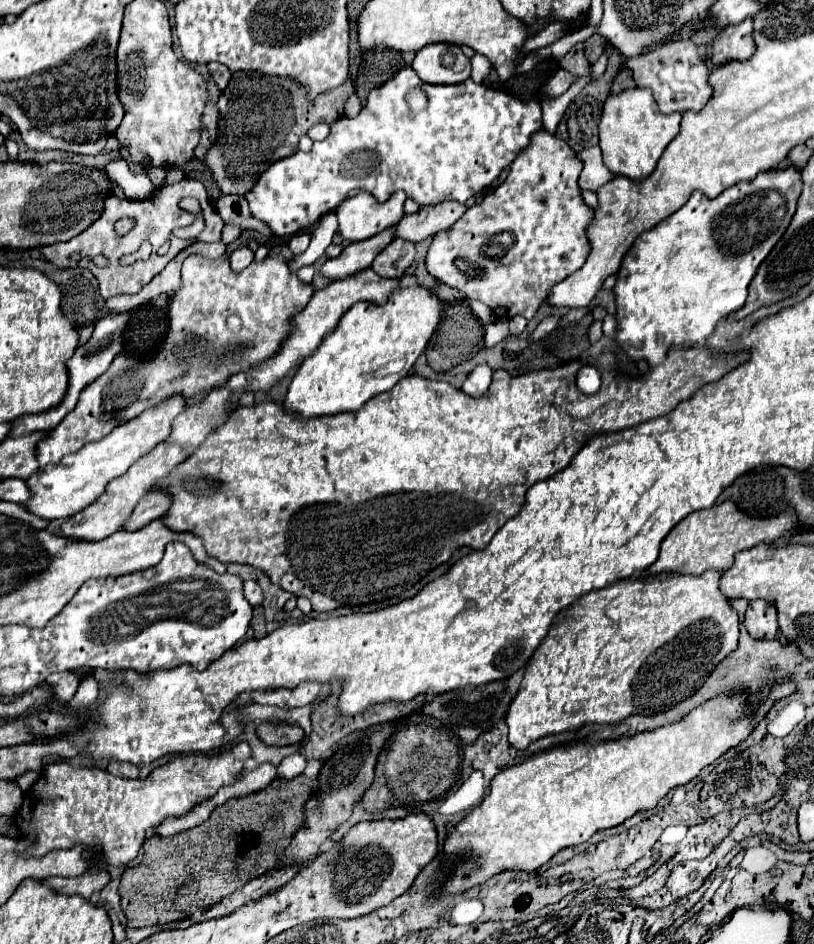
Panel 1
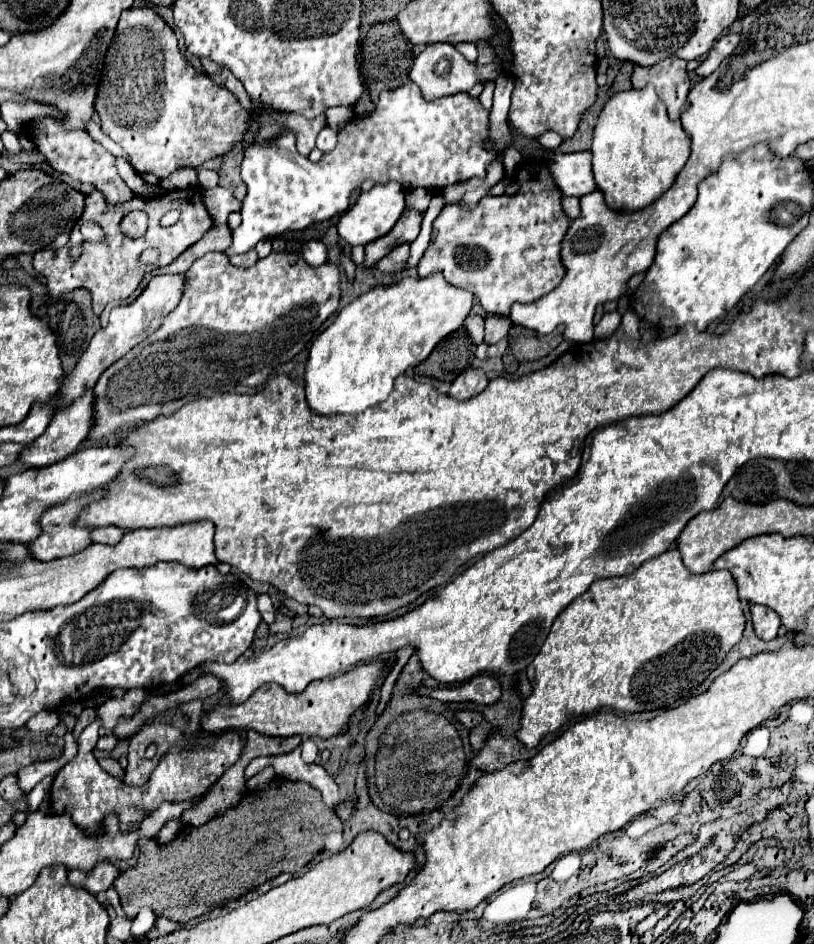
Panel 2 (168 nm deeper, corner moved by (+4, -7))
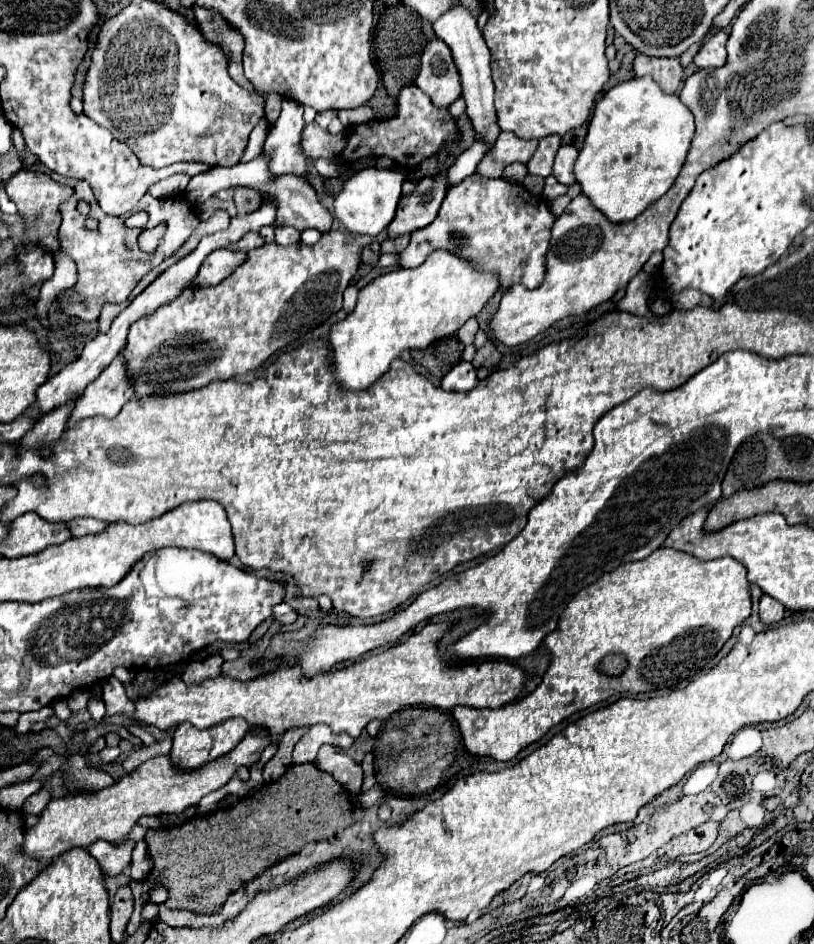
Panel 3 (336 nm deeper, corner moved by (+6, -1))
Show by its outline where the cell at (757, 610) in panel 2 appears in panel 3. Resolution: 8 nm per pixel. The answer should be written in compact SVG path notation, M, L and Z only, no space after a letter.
M765 594L759 602L759 616L763 624L777 624L785 616L785 606L779 600Z

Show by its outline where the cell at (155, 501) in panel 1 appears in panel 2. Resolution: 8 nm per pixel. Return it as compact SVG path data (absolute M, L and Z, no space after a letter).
M101 526L93 528L93 542L105 542L105 544L119 544L121 538L125 536L125 528L117 526Z

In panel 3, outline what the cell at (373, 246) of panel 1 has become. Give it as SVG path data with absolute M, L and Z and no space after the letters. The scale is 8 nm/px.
M445 172L421 178L419 182L407 180L403 184L403 194L399 200L395 222L391 222L389 226L389 236L395 238L425 228L437 216L447 190L449 182Z

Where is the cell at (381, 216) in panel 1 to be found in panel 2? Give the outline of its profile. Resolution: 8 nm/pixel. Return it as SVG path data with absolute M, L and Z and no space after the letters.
M389 182L385 186L373 186L369 192L363 192L359 196L359 200L355 202L355 206L351 206L337 222L337 232L339 236L351 244L351 246L357 246L357 244L369 244L381 236L385 236L393 226L395 222L399 220L399 216L403 214L405 210L405 190L401 184L397 182Z

